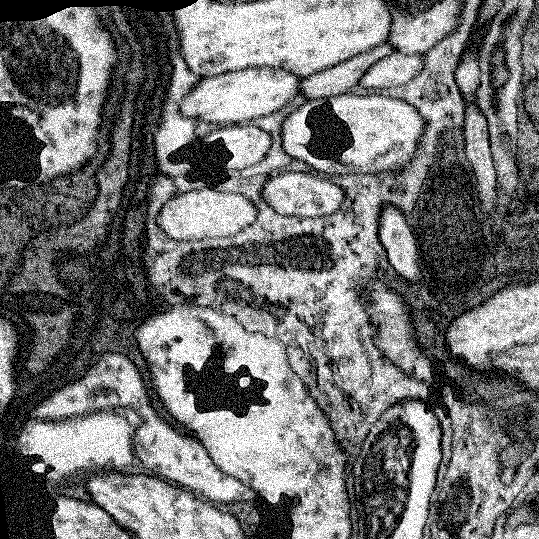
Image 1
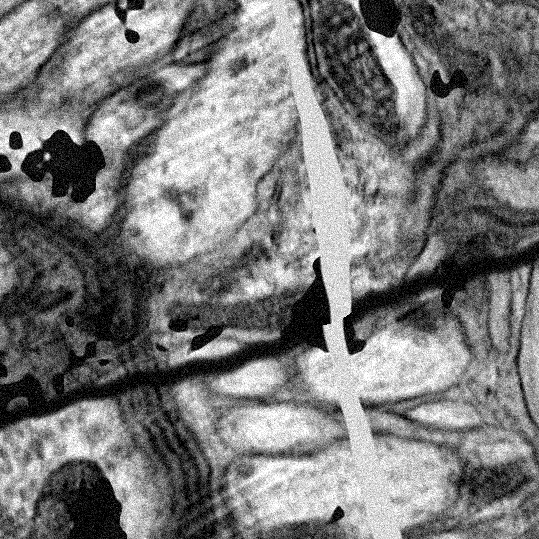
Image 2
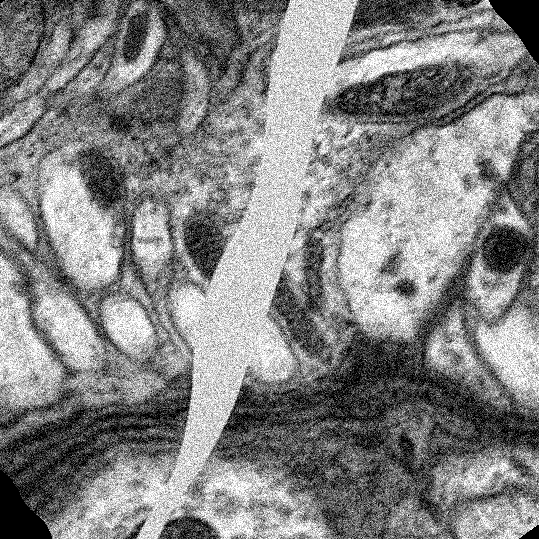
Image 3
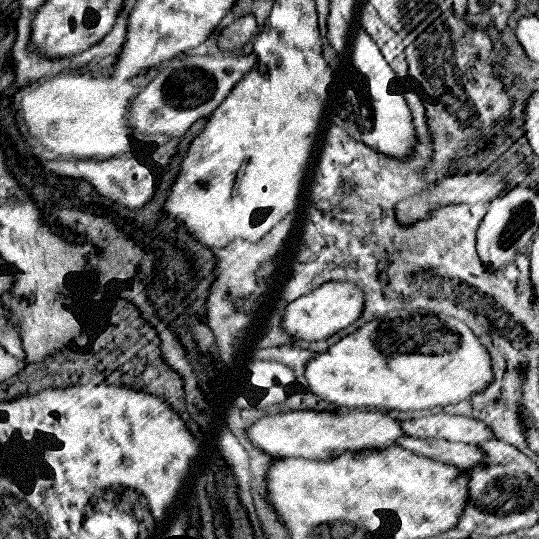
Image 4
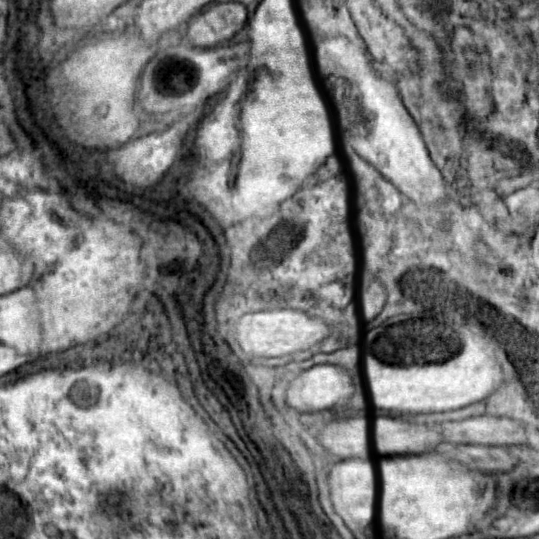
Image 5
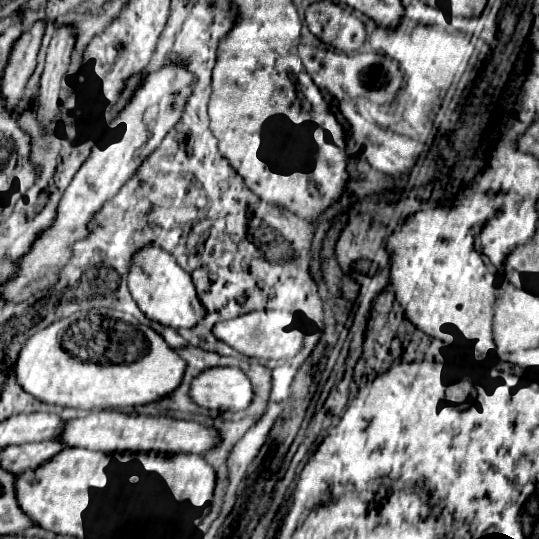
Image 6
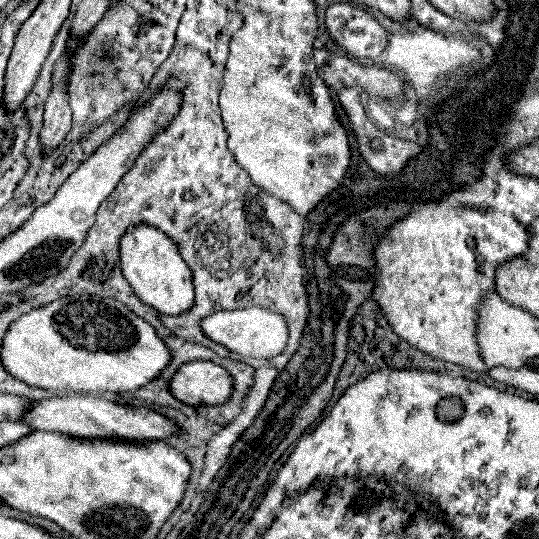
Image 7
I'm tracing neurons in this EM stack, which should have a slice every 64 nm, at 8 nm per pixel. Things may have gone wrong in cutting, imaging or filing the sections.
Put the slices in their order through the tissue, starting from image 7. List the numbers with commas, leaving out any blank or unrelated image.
7, 6, 5, 4, 3, 2, 1

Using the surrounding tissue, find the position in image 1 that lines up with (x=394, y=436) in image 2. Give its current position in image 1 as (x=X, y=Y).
(x=347, y=63)

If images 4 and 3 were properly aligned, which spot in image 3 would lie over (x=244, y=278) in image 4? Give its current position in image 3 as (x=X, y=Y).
(x=321, y=315)

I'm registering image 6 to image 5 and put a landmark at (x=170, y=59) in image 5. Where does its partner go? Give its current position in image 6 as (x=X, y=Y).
(x=380, y=61)

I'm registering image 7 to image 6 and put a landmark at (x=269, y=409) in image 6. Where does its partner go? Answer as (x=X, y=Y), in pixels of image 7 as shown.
(x=258, y=408)

